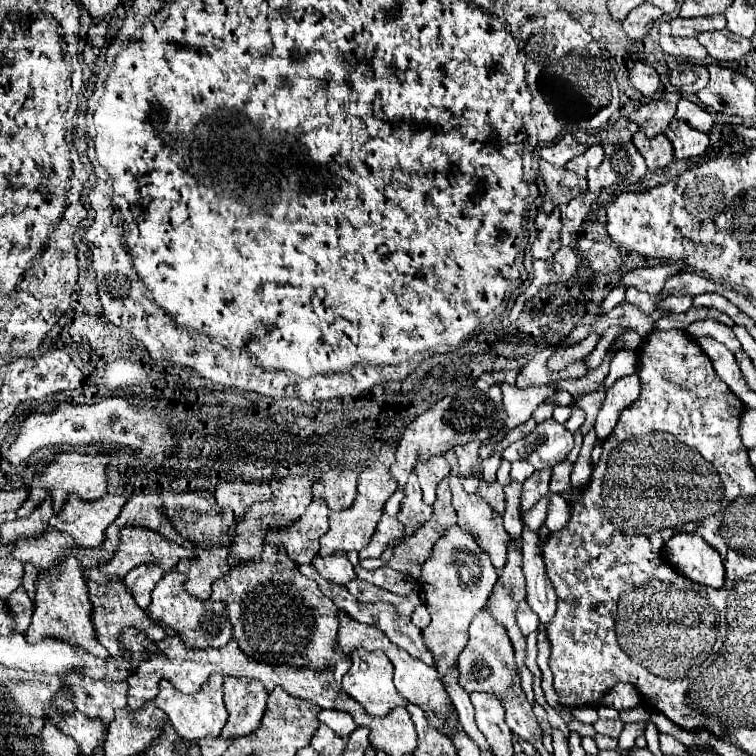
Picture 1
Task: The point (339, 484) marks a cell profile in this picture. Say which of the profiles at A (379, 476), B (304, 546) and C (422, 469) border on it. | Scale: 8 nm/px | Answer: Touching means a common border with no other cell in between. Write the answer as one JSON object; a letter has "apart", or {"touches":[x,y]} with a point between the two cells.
{"A":{"touches":[354,498]},"B":{"touches":[324,503]},"C":"apart"}

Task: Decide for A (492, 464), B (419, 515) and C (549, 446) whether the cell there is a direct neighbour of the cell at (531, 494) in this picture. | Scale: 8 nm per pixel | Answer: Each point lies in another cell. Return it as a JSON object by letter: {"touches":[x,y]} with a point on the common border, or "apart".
{"A":"apart","B":"apart","C":{"touches":[543,469]}}

